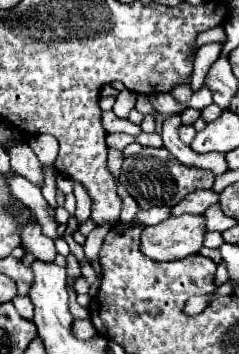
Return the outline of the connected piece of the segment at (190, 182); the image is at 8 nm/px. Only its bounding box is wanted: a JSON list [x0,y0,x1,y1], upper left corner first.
[120,148,214,210]

